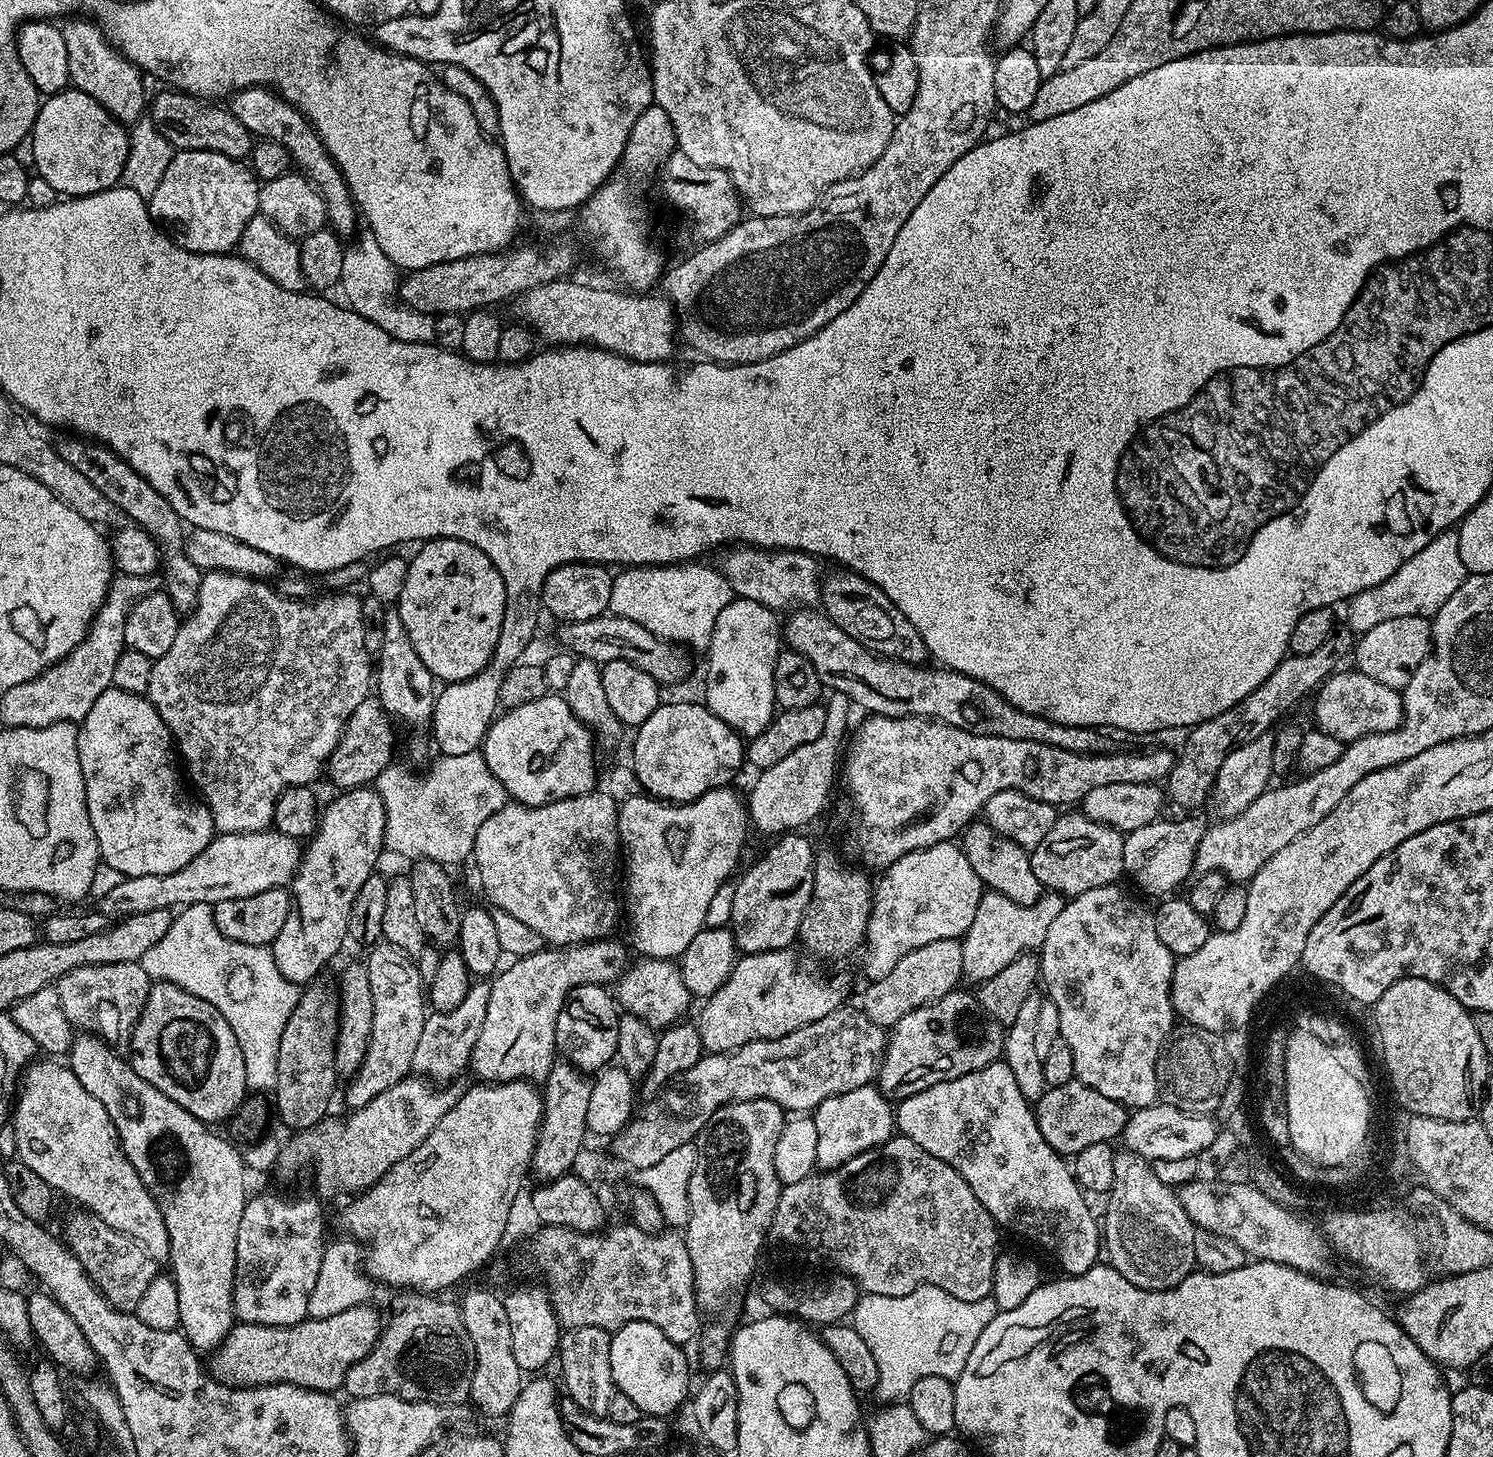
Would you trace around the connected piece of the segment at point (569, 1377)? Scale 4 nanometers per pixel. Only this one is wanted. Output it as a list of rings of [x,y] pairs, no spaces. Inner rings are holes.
[[[570,1328],[561,1335],[558,1349],[558,1365],[564,1375],[567,1399],[573,1400],[583,1412],[607,1417],[610,1398],[617,1392],[610,1374],[610,1342],[612,1333],[604,1328]]]

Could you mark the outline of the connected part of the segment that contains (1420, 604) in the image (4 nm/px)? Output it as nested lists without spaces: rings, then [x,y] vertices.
[[[1449,530],[1438,534],[1426,546],[1422,546],[1422,550],[1414,554],[1414,558],[1406,558],[1406,562],[1402,562],[1402,566],[1398,566],[1398,570],[1394,570],[1390,578],[1386,578],[1378,586],[1370,586],[1370,590],[1362,590],[1347,601],[1347,627],[1353,633],[1363,634],[1390,618],[1431,618],[1469,575],[1466,566],[1462,566],[1462,554],[1458,554],[1458,531]]]

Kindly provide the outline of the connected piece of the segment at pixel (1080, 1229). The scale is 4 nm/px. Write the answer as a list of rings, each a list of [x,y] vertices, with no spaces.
[[[1003,1059],[994,1061],[990,1066],[982,1066],[982,1070],[974,1070],[970,1074],[962,1074],[962,1078],[938,1082],[938,1086],[930,1086],[910,1098],[899,1101],[894,1108],[894,1124],[898,1129],[899,1135],[910,1138],[910,1142],[918,1142],[918,1146],[922,1146],[922,1150],[926,1150],[926,1154],[934,1154],[934,1158],[954,1166],[954,1170],[958,1170],[958,1174],[962,1174],[962,1178],[970,1186],[970,1190],[974,1190],[978,1202],[982,1202],[982,1206],[986,1206],[986,1210],[994,1217],[997,1225],[1001,1229],[1009,1228],[1010,1231],[1017,1232],[1020,1236],[1025,1236],[1030,1243],[1037,1244],[1044,1252],[1049,1252],[1060,1263],[1061,1273],[1070,1276],[1081,1276],[1086,1274],[1086,1270],[1096,1267],[1102,1256],[1101,1221],[1098,1219],[1097,1213],[1095,1216],[1088,1209],[1088,1204],[1084,1201],[1086,1199],[1085,1193],[1082,1191],[1075,1176],[1072,1175],[1069,1161],[1065,1157],[1059,1156],[1048,1145],[1046,1138],[1042,1138],[1042,1130],[1038,1130],[1038,1122],[1036,1121],[1033,1105],[1024,1097],[1022,1090],[1018,1090],[1018,1081],[1015,1080],[1013,1072],[1010,1071],[1010,1066],[1005,1064]]]

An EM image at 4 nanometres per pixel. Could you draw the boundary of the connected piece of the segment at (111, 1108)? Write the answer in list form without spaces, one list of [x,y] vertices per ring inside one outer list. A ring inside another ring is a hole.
[[[80,1034],[72,1041],[71,1048],[66,1053],[66,1064],[71,1068],[74,1077],[78,1078],[86,1088],[87,1093],[92,1094],[102,1106],[106,1108],[107,1114],[113,1120],[113,1124],[117,1130],[117,1136],[120,1144],[124,1148],[126,1158],[130,1160],[130,1165],[134,1166],[134,1170],[138,1172],[139,1178],[145,1183],[150,1194],[158,1202],[158,1210],[162,1210],[162,1218],[166,1218],[166,1232],[170,1234],[171,1254],[169,1256],[170,1275],[176,1282],[178,1290],[178,1314],[180,1315],[179,1331],[183,1332],[184,1337],[192,1343],[193,1348],[197,1350],[214,1350],[228,1336],[234,1321],[236,1320],[236,1311],[234,1310],[234,1298],[232,1297],[232,1287],[234,1286],[234,1278],[236,1277],[236,1247],[238,1246],[238,1222],[242,1222],[242,1214],[244,1213],[244,1205],[246,1203],[246,1195],[244,1196],[244,1172],[246,1173],[246,1165],[241,1149],[235,1148],[230,1141],[224,1136],[219,1136],[216,1132],[211,1132],[209,1125],[205,1121],[194,1118],[194,1114],[190,1114],[182,1106],[178,1106],[178,1102],[174,1102],[170,1098],[166,1098],[166,1094],[162,1094],[162,1090],[158,1090],[154,1086],[150,1086],[150,1082],[146,1082],[146,1078],[142,1078],[134,1071],[131,1063],[127,1059],[124,1060],[119,1056],[117,1049],[109,1044],[107,1040],[101,1040],[99,1036],[91,1034]]]

